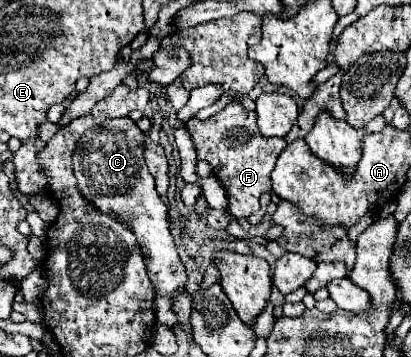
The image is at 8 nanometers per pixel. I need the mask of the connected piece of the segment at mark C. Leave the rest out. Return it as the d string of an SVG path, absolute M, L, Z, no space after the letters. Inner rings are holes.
M112 118L104 124L90 128L80 136L76 144L76 152L72 154L74 176L84 198L100 212L114 216L126 228L130 228L140 244L144 254L144 262L148 268L148 276L156 288L156 296L176 294L174 312L178 322L184 324L184 330L190 332L190 296L178 294L180 288L186 286L186 270L178 258L174 240L168 230L166 206L160 200L154 178L148 172L148 166L142 158L144 152L144 134L130 118Z

